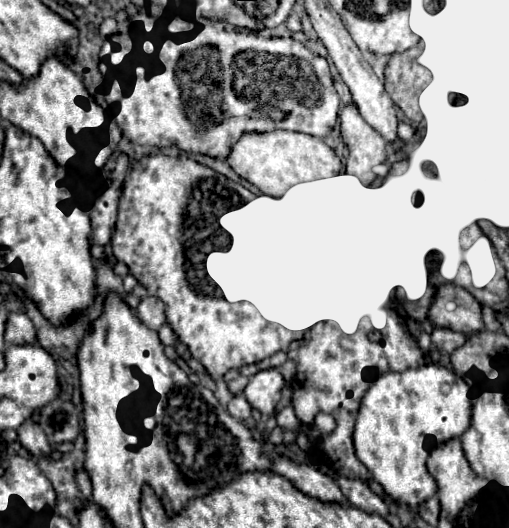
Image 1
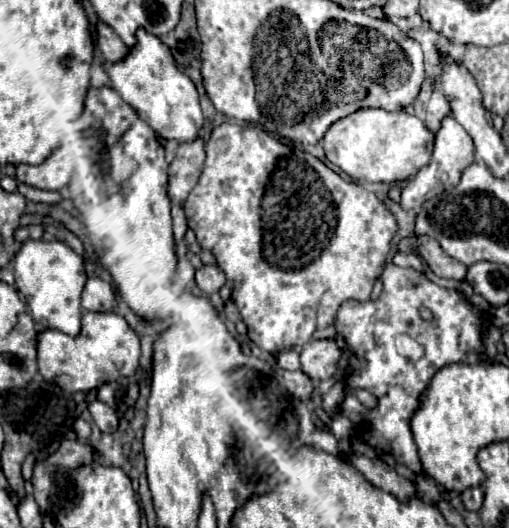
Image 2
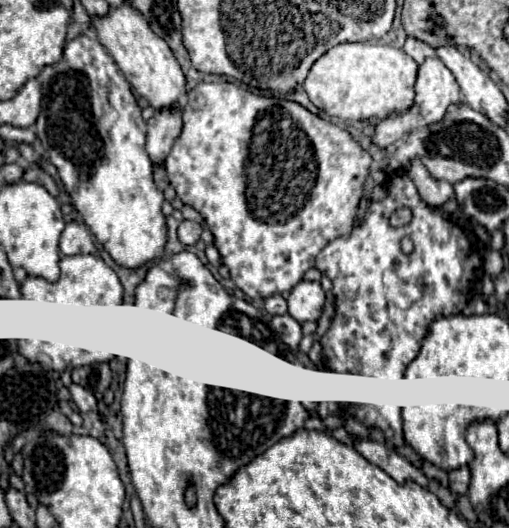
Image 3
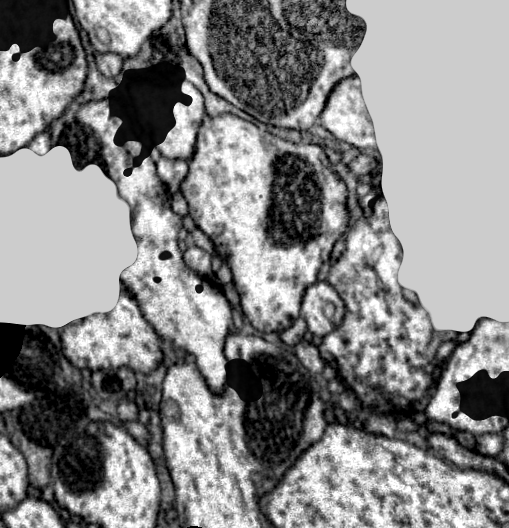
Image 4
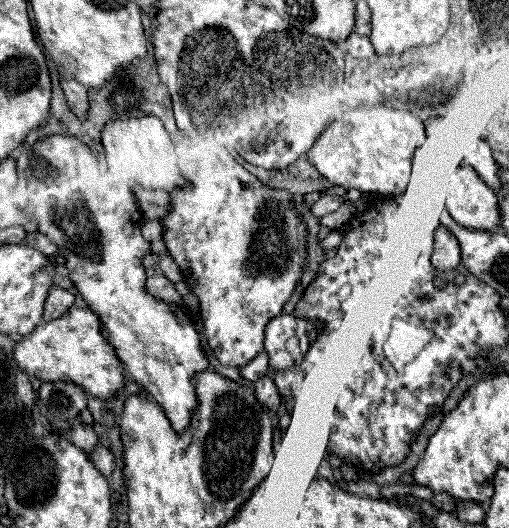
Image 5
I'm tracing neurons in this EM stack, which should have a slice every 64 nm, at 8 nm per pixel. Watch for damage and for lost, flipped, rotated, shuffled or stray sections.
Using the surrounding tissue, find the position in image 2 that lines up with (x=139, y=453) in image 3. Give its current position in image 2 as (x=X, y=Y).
(x=159, y=479)

